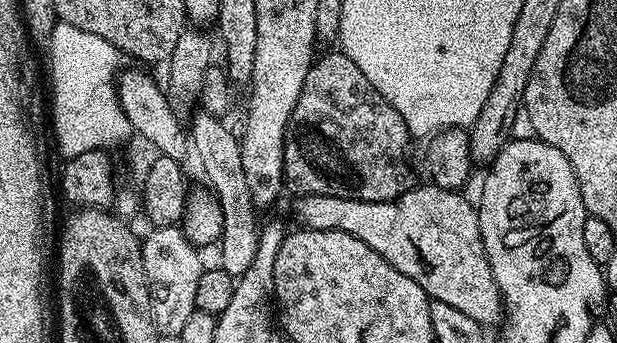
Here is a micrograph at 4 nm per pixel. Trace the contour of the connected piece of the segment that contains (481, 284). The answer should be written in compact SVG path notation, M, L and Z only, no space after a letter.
M424 182L420 188L419 185L413 186L404 196L385 202L303 194L295 204L295 216L304 228L341 230L345 234L353 234L353 238L361 238L365 246L381 254L381 258L401 270L401 274L413 278L413 282L417 282L417 286L421 286L421 290L425 290L431 300L440 300L448 306L454 306L455 309L461 310L461 314L469 314L469 318L473 318L478 324L498 325L505 316L503 296L499 293L493 270L489 266L489 258L485 254L476 205L472 201L470 204L463 194L453 188L439 188L430 182Z

